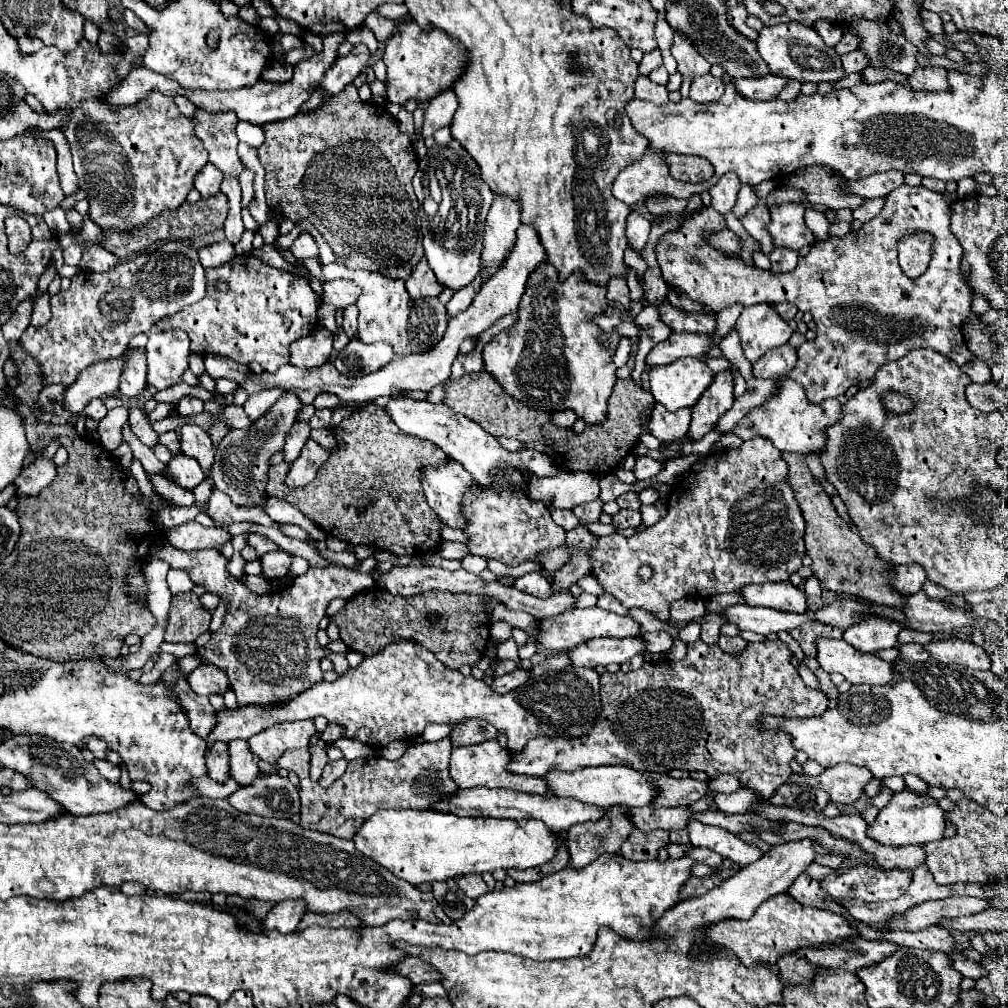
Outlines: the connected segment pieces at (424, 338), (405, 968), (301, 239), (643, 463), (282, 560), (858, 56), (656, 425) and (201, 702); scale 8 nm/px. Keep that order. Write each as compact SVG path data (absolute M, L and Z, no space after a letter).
M332 263L323 267L323 275L327 281L343 278L355 281L361 289L363 295L357 301L357 309L359 309L359 339L361 341L387 341L393 345L395 355L409 355L409 351L425 351L429 347L433 347L437 341L441 341L445 329L447 329L447 311L441 305L441 301L437 297L427 297L427 299L411 299L409 293L403 287L401 279L389 279L381 273L373 273L373 271L353 271L344 265Z
M405 957L405 959L397 965L397 969L399 969L405 977L409 977L415 985L427 983L427 981L441 981L441 973L435 971L433 965L421 961L419 957Z
M299 235L299 237L297 237L293 243L291 243L289 251L291 251L291 253L297 257L297 259L315 257L315 255L319 253L315 239L313 239L313 237L309 237L309 235Z
M637 457L635 459L635 467L633 467L633 473L637 479L651 479L655 477L659 471L661 471L661 463L651 459L651 457Z
M271 551L269 555L263 555L261 557L261 567L263 567L261 575L267 581L281 579L283 575L287 575L291 559L293 559L293 555L289 555L287 551Z
M853 51L853 53L847 53L841 57L843 61L843 67L845 67L845 73L861 73L867 65L869 65L869 57L863 53L863 51Z
M653 407L651 421L649 421L649 433L655 435L661 443L673 443L687 435L691 423L691 411L665 411L665 407Z
M173 665L161 677L165 679L165 683L169 683L169 687L173 687L173 693L177 697L181 697L181 707L185 707L185 711L189 715L193 733L199 735L201 739L207 739L209 733L213 731L213 727L217 725L217 717L209 703L209 697L201 697L201 695L193 693L187 679L181 679L181 675L177 675L177 665Z

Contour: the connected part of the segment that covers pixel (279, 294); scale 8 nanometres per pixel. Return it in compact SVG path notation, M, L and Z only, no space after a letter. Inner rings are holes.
M239 255L231 263L207 269L207 295L199 303L193 303L193 305L181 309L179 313L161 319L161 323L157 323L157 329L185 331L191 339L193 353L223 355L223 357L235 359L237 363L243 363L243 365L257 361L265 371L277 373L281 365L289 363L291 343L297 341L299 337L309 335L313 331L315 323L317 323L317 295L313 293L309 283L305 283L305 279L297 279L287 271L269 267L253 255ZM219 279L227 281L227 285L229 285L227 291L215 289L215 283Z

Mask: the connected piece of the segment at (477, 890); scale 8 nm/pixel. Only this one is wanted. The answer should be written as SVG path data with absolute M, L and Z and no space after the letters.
M469 873L469 875L457 877L457 885L459 885L461 891L463 891L467 897L471 897L471 899L477 899L479 895L483 895L483 891L487 891L485 881L483 881L481 875L477 875L477 873Z

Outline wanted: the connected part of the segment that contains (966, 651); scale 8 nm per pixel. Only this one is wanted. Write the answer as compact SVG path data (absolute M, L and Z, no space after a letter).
M945 639L945 641L931 641L925 645L929 655L941 663L955 663L967 669L991 669L989 655L971 641L961 639Z

